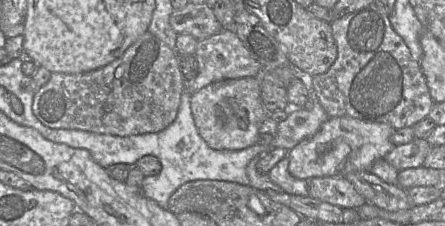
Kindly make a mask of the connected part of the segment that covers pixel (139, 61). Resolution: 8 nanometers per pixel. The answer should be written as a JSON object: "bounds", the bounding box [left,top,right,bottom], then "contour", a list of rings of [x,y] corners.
{"bounds":[32,31,185,136],"contour":[[[147,31],[122,56],[104,67],[79,74],[52,73],[49,81],[36,92],[32,110],[42,124],[54,129],[77,129],[117,136],[157,133],[176,119],[185,88],[177,52]]]}

